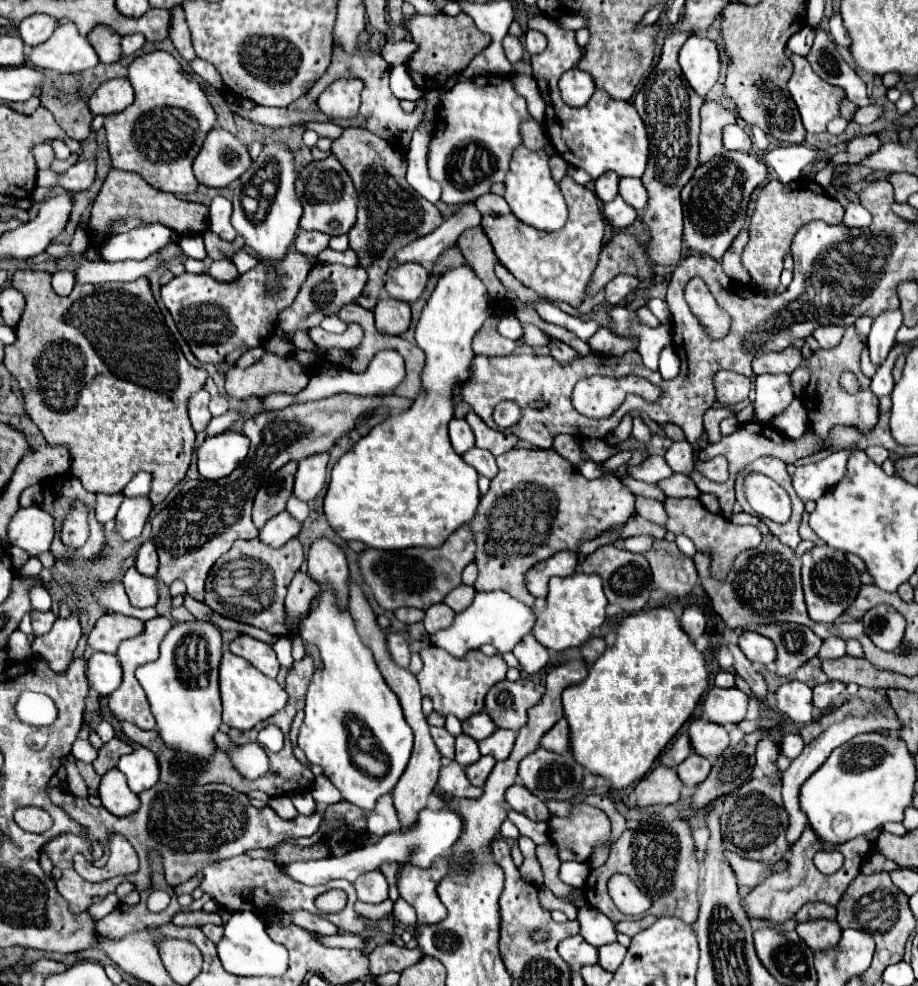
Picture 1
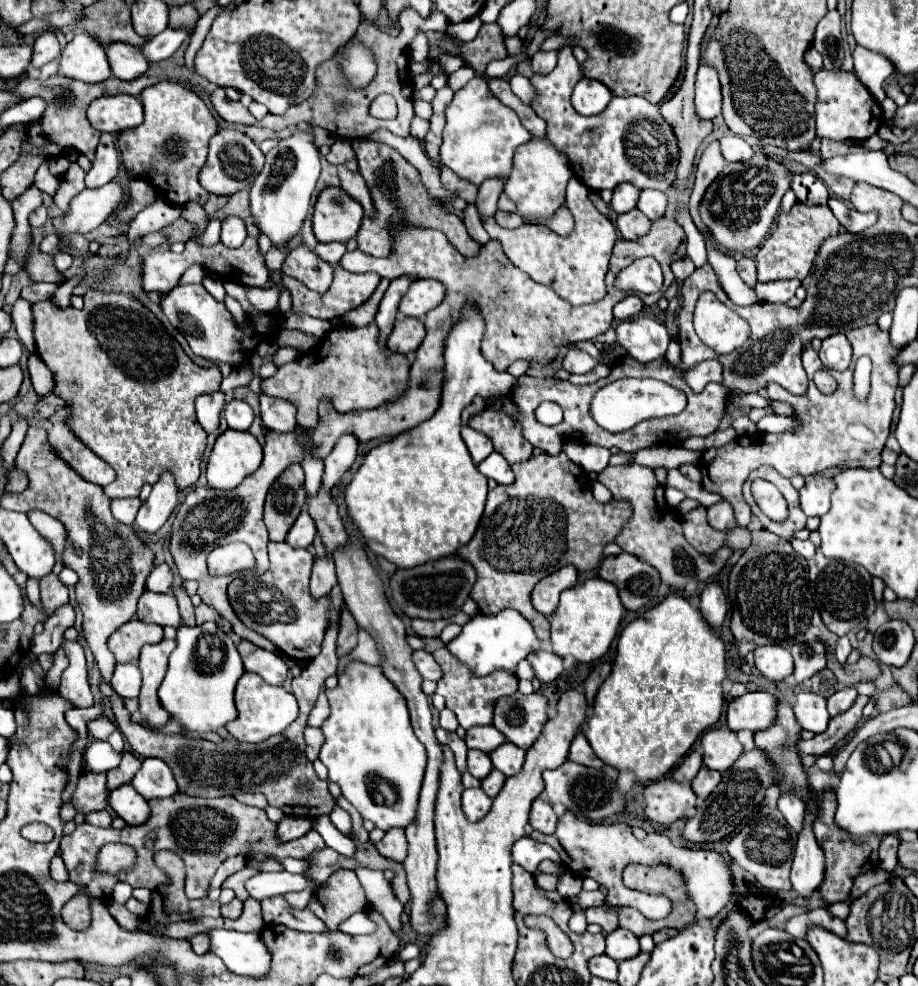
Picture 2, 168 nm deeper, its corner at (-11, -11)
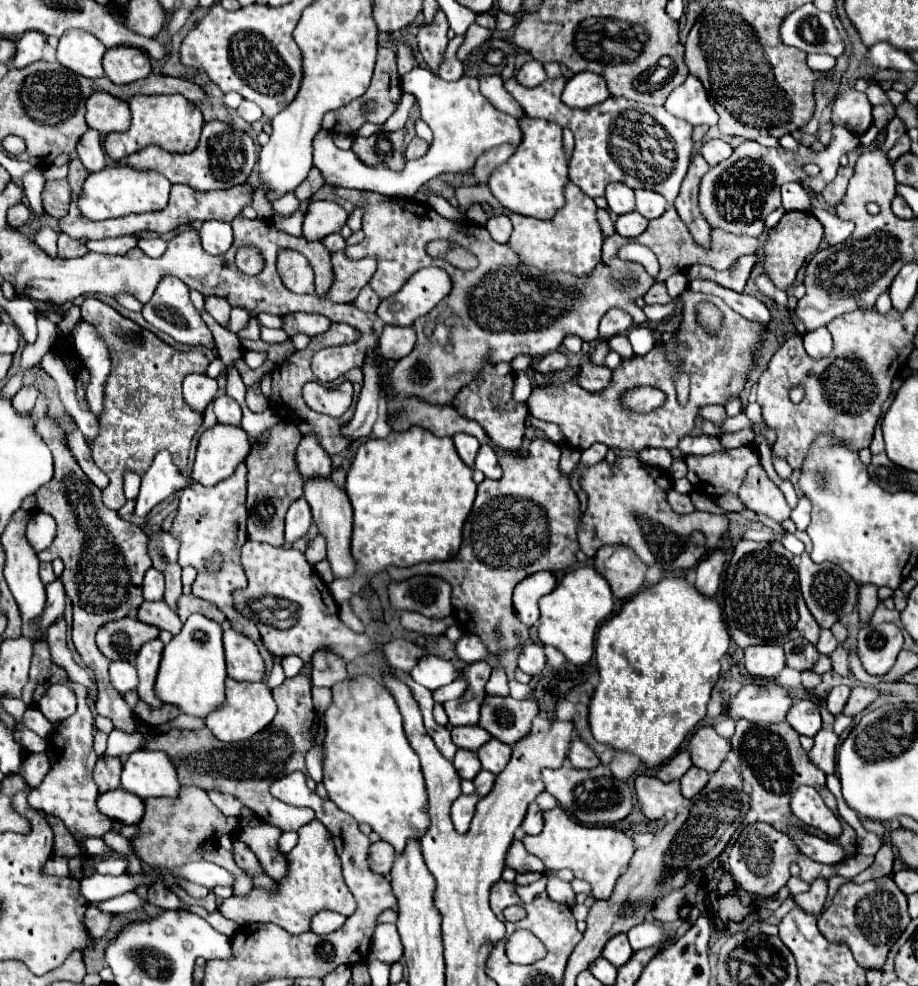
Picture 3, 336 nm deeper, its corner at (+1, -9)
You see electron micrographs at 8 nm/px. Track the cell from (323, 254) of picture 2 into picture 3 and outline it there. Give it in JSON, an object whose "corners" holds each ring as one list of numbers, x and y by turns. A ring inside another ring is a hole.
{"corners":[[339,232,323,238,323,244,325,244,325,248,331,250,331,252,339,252,339,250,345,248,345,240,343,240,343,236,341,236]]}

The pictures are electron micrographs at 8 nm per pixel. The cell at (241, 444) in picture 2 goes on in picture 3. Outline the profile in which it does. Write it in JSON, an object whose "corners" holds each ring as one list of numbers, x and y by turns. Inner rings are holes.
{"corners":[[217,424,199,438,191,478,203,486,215,486,229,478,251,452,251,440,243,428]]}

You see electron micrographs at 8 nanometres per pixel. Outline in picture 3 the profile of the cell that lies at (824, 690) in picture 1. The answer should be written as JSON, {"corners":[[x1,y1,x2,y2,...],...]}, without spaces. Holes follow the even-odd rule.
{"corners":[[835,686,829,692,829,696,827,696,827,708,829,708,829,712,835,714,835,716,841,714,843,708,845,708,845,704,847,704,849,694,851,694,851,688,849,686]]}

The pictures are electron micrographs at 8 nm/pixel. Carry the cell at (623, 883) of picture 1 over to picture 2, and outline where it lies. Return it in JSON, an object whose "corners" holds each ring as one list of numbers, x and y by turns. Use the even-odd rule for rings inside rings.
{"corners":[[565,812,559,818,557,830,553,834,541,834,533,830,529,834,537,842,545,842,553,846,559,856,561,864,579,876,589,876,601,884,607,886,607,904,611,906,631,906,639,910,649,920,661,920,671,912,671,902,665,896,653,896,647,892,639,892,623,886,621,872,629,862,639,864,669,864,675,870,681,870,687,878,687,892,695,900,697,906,697,918,713,918,717,916,731,900,735,892,735,882,731,868,727,866,725,858,715,850,699,850,699,848,687,848,687,846,673,846,671,840,663,834,647,836,645,840,637,840,631,834,631,828,625,822,613,822,613,824,595,824,579,820,575,814]]}

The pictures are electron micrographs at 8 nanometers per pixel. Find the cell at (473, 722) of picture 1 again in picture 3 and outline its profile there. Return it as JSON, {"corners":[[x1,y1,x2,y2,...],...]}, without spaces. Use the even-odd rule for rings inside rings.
{"corners":[[457,726,451,730,453,744,463,750,479,750,485,742,491,740,491,734,481,726]]}

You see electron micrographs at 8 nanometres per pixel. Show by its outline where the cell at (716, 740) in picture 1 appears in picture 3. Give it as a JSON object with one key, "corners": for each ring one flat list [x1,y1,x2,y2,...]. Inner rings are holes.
{"corners":[[701,726,691,738,687,746,691,754,691,762,697,768,707,770,709,774,715,772,725,756,731,750,731,744,727,738,721,738,713,726]]}

